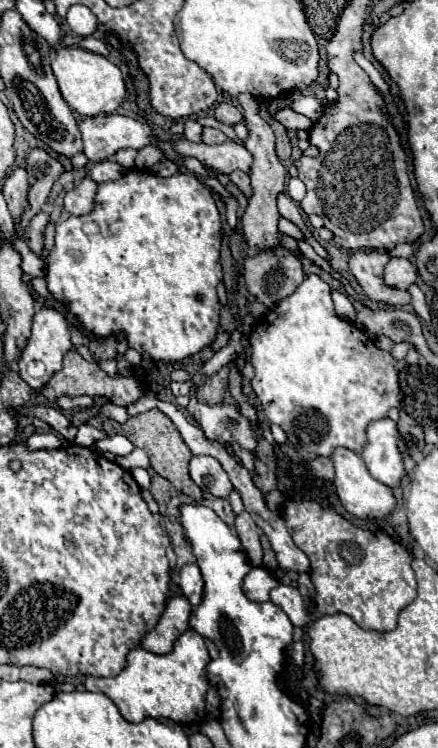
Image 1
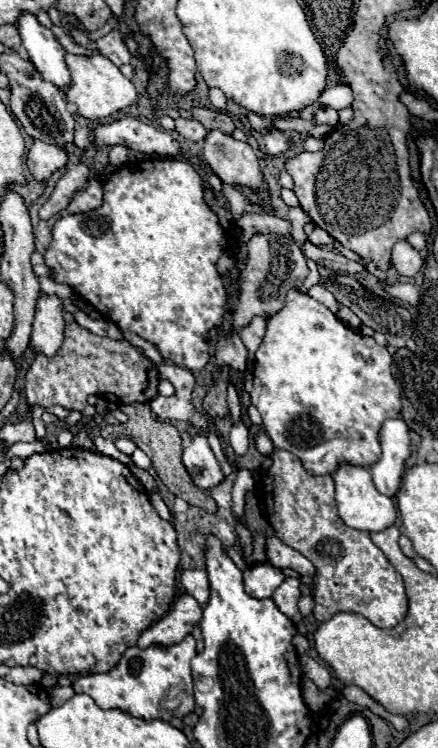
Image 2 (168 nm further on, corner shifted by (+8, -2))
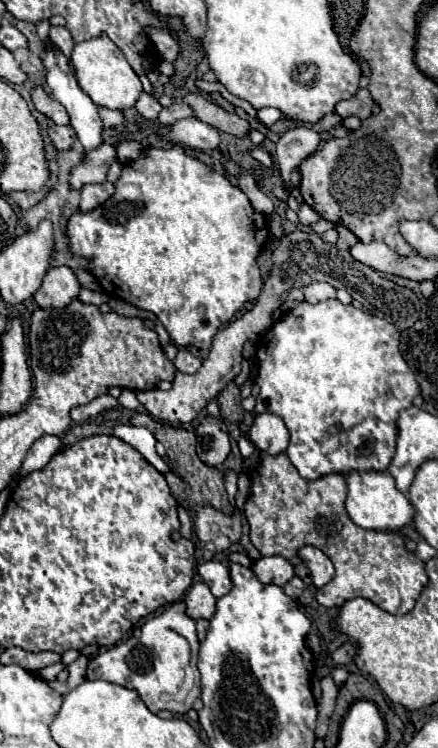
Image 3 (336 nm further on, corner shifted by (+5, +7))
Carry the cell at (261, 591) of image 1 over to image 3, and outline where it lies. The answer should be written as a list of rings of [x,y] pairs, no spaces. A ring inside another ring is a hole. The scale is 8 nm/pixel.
[[[263,556],[257,562],[253,562],[251,570],[259,578],[259,582],[277,586],[285,586],[295,576],[293,564],[283,556]]]

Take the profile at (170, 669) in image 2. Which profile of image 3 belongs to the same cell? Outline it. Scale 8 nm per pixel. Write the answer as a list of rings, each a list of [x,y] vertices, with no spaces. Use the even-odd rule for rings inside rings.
[[[175,602],[165,612],[151,616],[141,626],[139,638],[131,636],[129,640],[93,656],[87,666],[87,680],[115,682],[123,688],[135,690],[151,712],[171,710],[175,714],[185,714],[197,696],[193,688],[185,696],[181,692],[185,682],[185,668],[191,664],[191,642],[197,642],[195,620],[185,616],[183,602]]]

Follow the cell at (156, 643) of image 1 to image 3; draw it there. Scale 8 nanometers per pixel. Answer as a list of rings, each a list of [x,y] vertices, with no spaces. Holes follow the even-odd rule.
[[[203,582],[193,584],[187,590],[187,596],[185,596],[183,602],[185,602],[185,614],[193,620],[199,620],[199,618],[209,620],[215,614],[215,602],[217,600]]]

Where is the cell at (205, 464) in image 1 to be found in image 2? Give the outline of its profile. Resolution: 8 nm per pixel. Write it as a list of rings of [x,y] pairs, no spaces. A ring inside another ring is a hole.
[[[202,433],[194,435],[192,443],[184,449],[184,465],[186,465],[192,481],[200,489],[212,489],[224,479],[220,463],[212,453],[206,435],[202,435]]]

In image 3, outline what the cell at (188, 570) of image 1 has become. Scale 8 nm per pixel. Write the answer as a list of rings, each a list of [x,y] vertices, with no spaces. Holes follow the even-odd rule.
[[[203,562],[197,566],[197,574],[201,576],[201,580],[209,586],[211,594],[215,598],[225,596],[231,590],[231,578],[229,578],[229,570],[225,564],[221,562]]]

